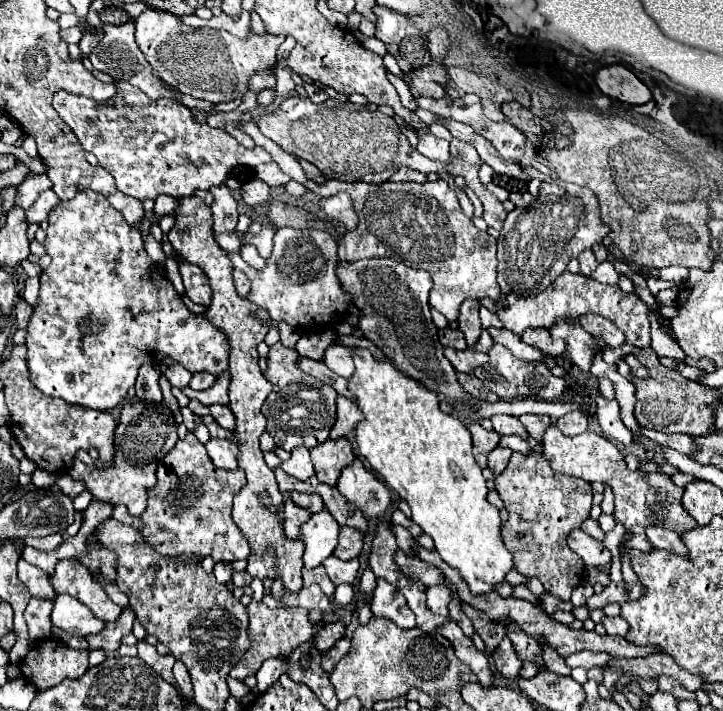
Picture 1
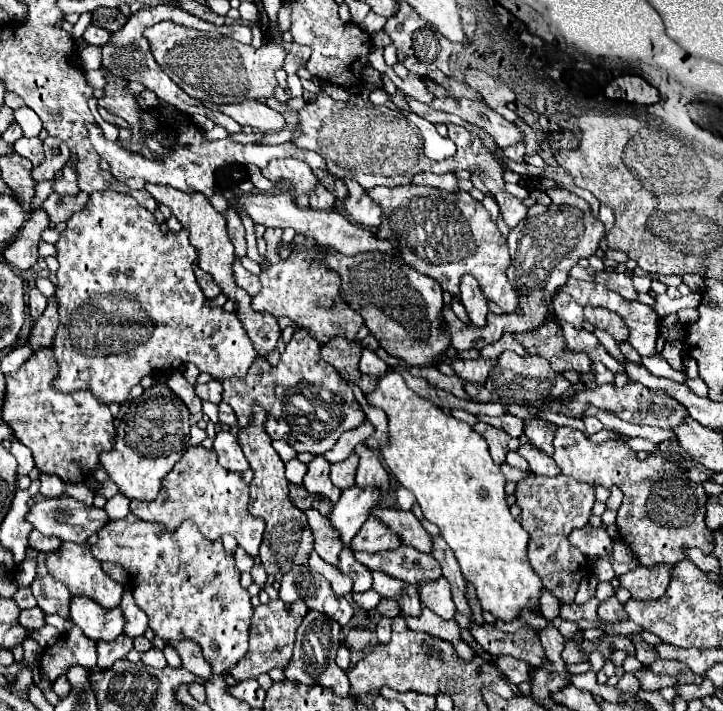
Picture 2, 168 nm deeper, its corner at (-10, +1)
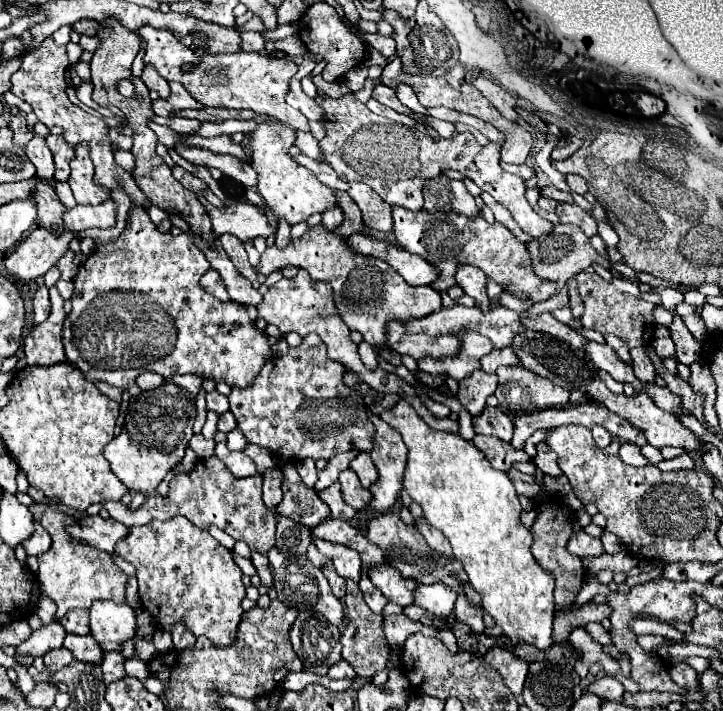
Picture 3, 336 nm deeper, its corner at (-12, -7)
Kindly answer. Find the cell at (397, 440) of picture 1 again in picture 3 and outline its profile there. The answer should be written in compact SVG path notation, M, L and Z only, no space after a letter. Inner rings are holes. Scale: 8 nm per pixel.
M404 399L380 417L400 431L408 447L404 489L420 503L428 523L448 537L454 557L468 573L470 585L482 595L484 611L496 619L514 645L524 641L542 651L550 649L554 645L554 577L530 553L532 531L520 521L522 507L510 477L492 469L474 443L464 441L460 435L430 429Z

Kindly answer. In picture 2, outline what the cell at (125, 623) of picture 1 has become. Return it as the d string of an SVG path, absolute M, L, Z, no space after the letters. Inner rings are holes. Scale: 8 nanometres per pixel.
M124 633L116 641L98 643L98 667L100 669L112 667L114 661L126 659L126 655L128 655L130 649L132 649L132 637L124 635Z

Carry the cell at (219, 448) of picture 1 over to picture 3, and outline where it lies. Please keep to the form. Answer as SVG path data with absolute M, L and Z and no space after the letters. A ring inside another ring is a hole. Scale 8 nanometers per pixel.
M218 441L216 443L216 457L220 461L226 463L226 467L236 475L236 477L250 477L250 475L256 475L256 465L254 461L244 455L244 453L238 453L238 451L230 451L226 441Z

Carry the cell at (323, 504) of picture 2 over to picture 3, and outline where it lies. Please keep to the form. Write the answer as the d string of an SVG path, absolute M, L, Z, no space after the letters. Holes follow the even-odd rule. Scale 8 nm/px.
M282 465L280 471L284 475L284 483L282 483L284 499L276 511L282 517L288 517L310 529L316 527L318 523L322 523L324 517L330 517L328 505L322 503L322 499L316 495L316 491L308 489L302 483L294 465Z

